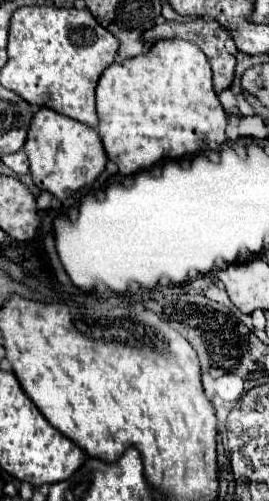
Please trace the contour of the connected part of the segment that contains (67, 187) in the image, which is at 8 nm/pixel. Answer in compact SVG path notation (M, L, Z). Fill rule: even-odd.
M39 108L35 112L23 150L29 156L35 184L59 200L73 196L85 186L91 186L107 166L107 154L99 132L49 108Z

